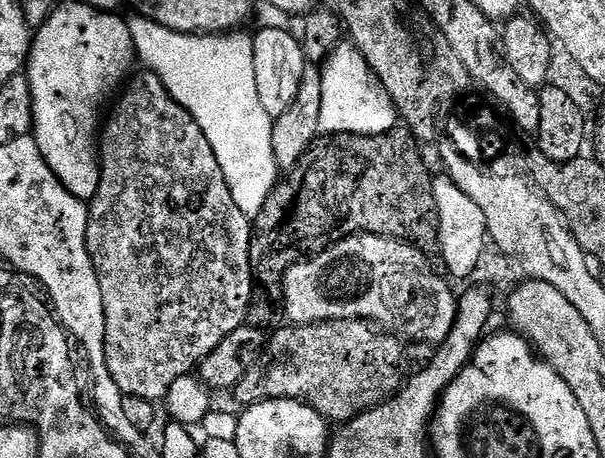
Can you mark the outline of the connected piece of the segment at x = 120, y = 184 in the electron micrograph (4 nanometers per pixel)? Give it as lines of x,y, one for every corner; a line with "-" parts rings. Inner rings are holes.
150,72
136,73
122,87
115,111
108,113
105,125
101,130
99,143
99,187
95,197
89,203
87,212
87,247
93,268
97,272
97,280
101,284
101,304
105,308
105,364
109,368
109,376
113,384
117,384
120,395
137,396
141,400
158,403
166,399
173,380
181,380
181,376
191,374
203,359
229,336
238,326
247,320
247,309
251,303
251,232
252,219
237,208
237,200
233,200
233,192
229,192
229,184
221,172
221,164
217,164
217,156
213,156
213,148
209,140
205,140
205,132
193,120
193,116
161,84
157,75

